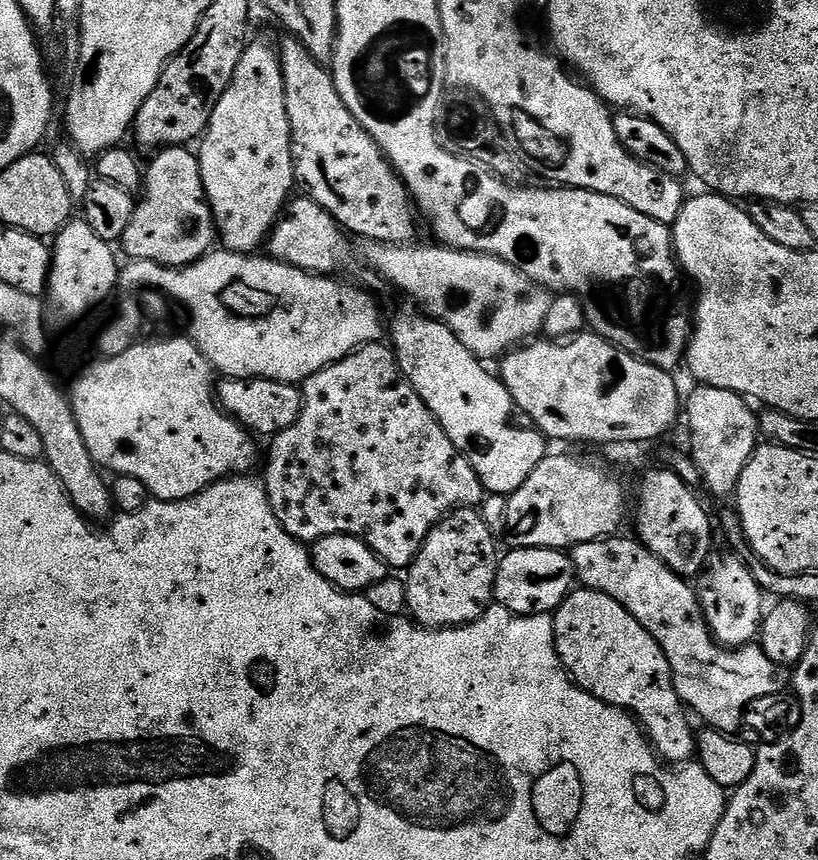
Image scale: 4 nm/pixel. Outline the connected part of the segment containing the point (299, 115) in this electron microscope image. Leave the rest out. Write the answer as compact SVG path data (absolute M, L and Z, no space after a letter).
M295 38L285 39L284 45L279 45L278 55L280 58L280 69L284 71L284 93L286 94L286 114L290 118L290 130L292 131L292 165L296 171L296 178L299 187L304 187L307 195L318 206L322 206L329 212L331 216L340 223L340 227L353 237L365 236L368 242L378 244L406 244L415 241L416 236L416 220L418 224L418 213L411 202L408 190L404 183L400 181L400 175L395 172L390 163L384 156L384 152L378 146L378 142L374 142L374 138L370 138L370 134L361 124L354 118L354 114L350 114L350 110L346 106L346 102L342 102L342 98L338 94L338 90L332 81L332 73L321 61L316 60L310 54L310 50L306 50L306 46L300 44Z

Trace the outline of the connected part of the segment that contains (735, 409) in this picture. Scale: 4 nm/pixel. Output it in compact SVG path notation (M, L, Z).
M696 386L692 393L686 396L686 420L688 416L688 440L692 443L690 455L700 471L700 479L703 487L708 487L716 496L731 497L738 486L738 478L746 466L746 462L752 457L758 447L760 426L757 413L752 413L753 405L743 396L730 390Z

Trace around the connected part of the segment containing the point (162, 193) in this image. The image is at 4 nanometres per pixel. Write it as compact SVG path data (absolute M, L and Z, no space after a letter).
M184 146L162 148L146 164L142 176L144 201L137 203L122 237L122 245L131 259L183 266L195 264L213 247L212 239L218 236L214 213L208 205L208 193L202 188L197 153L188 151L192 150Z

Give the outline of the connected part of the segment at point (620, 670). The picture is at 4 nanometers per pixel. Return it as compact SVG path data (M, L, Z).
M580 586L568 593L554 613L552 622L556 635L556 653L568 675L576 682L576 686L586 690L594 698L606 702L610 706L629 712L644 729L649 744L661 761L672 766L687 764L697 755L697 733L692 733L692 724L688 721L689 709L678 698L672 681L670 662L666 662L666 654L654 638L628 613L614 598L604 592L595 592Z

